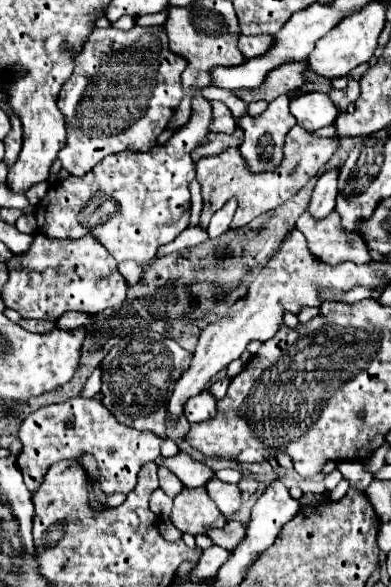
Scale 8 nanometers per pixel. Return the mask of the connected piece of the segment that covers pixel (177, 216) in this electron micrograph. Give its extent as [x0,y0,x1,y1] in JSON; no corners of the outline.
[36,88,212,264]

